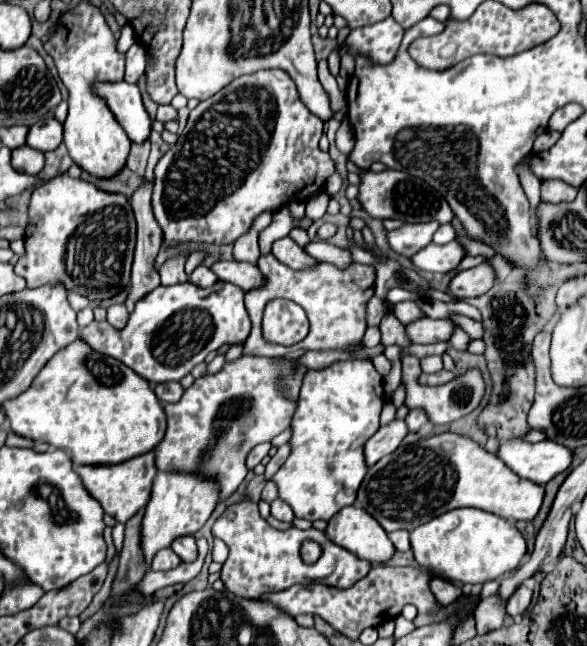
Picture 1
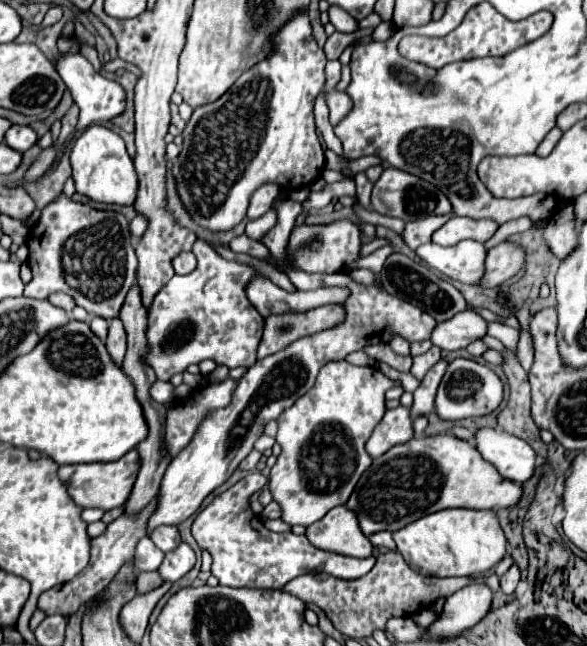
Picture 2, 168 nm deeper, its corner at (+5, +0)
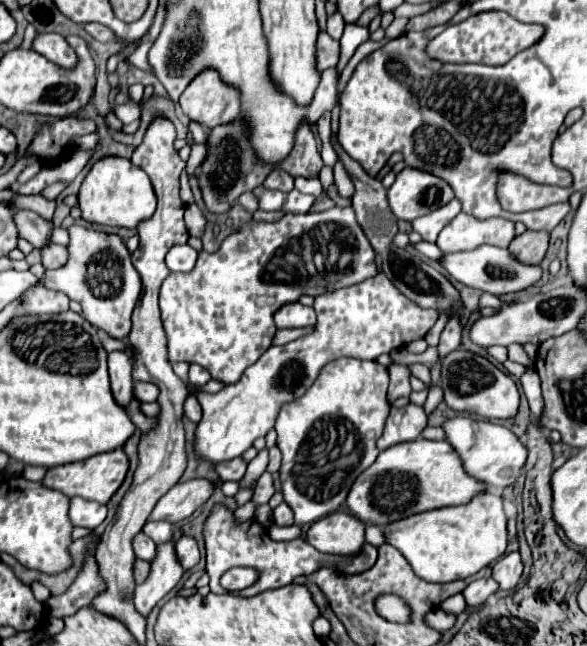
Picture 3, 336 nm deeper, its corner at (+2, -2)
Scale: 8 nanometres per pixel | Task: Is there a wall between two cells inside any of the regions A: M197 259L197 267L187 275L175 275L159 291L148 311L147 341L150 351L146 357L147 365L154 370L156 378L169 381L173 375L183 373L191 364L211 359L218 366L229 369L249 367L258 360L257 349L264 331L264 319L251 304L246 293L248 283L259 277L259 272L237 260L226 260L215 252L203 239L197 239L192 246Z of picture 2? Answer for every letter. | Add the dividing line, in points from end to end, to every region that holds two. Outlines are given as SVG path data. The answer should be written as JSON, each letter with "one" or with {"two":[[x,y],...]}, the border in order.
{"A":"one"}

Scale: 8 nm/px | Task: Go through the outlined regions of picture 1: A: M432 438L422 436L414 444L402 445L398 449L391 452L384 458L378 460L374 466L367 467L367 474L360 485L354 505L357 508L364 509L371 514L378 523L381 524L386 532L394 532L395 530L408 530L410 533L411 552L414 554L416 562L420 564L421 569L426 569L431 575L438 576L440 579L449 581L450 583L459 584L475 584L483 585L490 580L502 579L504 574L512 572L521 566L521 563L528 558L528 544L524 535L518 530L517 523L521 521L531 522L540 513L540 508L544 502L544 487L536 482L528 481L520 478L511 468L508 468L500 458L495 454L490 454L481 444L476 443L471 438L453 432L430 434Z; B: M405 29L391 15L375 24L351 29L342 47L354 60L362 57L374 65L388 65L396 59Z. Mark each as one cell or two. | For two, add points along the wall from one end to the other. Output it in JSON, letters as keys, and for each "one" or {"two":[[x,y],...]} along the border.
{"A":{"two":[[515,524],[490,511],[477,507],[463,506],[436,515],[409,532]]},"B":"one"}

